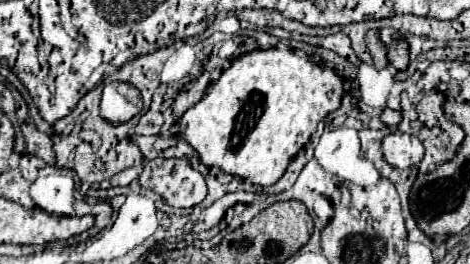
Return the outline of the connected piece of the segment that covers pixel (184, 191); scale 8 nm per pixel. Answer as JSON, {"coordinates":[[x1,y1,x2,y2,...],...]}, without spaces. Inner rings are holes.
{"coordinates":[[153,158,145,164,139,184,157,192,169,206,193,208,207,194,205,178,181,158]]}

